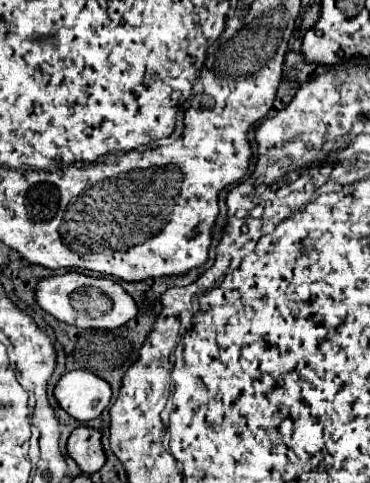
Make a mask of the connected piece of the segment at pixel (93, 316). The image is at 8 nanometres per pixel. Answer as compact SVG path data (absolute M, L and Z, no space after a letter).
M83 273L47 277L39 281L35 297L37 303L55 319L83 329L117 329L139 313L133 297L109 277L89 277Z

